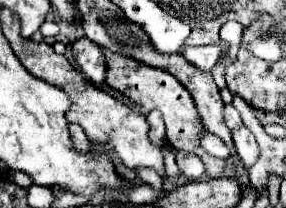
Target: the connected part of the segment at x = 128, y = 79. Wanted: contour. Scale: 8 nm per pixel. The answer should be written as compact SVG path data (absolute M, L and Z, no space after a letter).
M101 47L101 53L107 59L107 71L105 71L105 83L117 91L121 91L123 95L127 95L131 101L135 101L137 105L141 105L145 111L151 109L159 109L163 113L163 121L167 125L167 141L181 151L189 151L195 153L203 165L205 165L205 173L209 177L223 177L225 171L225 161L217 159L209 153L205 153L199 147L199 133L203 133L205 129L201 127L201 121L197 119L197 109L193 109L193 99L189 95L189 91L185 91L185 87L181 87L181 83L167 71L151 67L147 63L141 63L137 59L131 59L127 55L119 55L113 53L105 47Z

